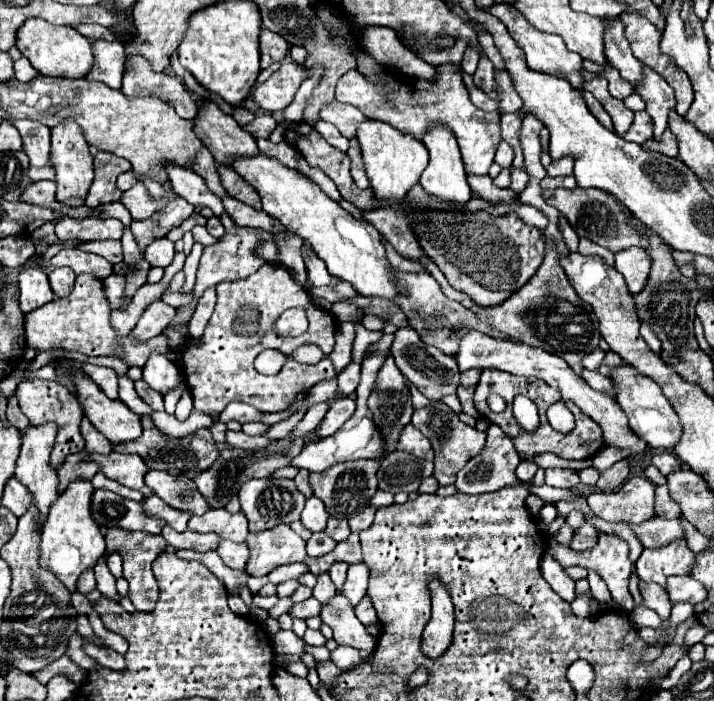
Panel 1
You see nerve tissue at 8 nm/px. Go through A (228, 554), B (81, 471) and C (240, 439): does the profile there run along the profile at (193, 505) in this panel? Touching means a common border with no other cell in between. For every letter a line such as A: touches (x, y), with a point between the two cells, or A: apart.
A: apart
B: apart
C: apart

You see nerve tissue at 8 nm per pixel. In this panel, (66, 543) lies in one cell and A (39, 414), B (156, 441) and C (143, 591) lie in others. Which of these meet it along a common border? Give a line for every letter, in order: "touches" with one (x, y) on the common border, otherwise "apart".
A: apart
B: apart
C: touches (105, 545)

